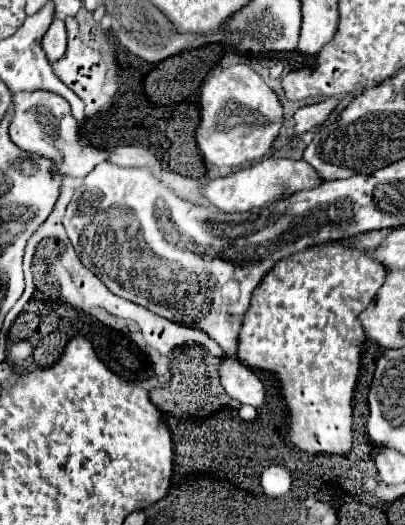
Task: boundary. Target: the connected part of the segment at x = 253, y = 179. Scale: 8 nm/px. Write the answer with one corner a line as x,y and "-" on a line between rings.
271,157
271,159
263,159
257,165
245,167
237,173
231,173
227,177
205,181
201,193
213,207
217,207
225,213
241,213
241,211
249,211
251,207
263,207
263,203
279,201
299,189
313,189
319,183
321,183
319,173
307,161

